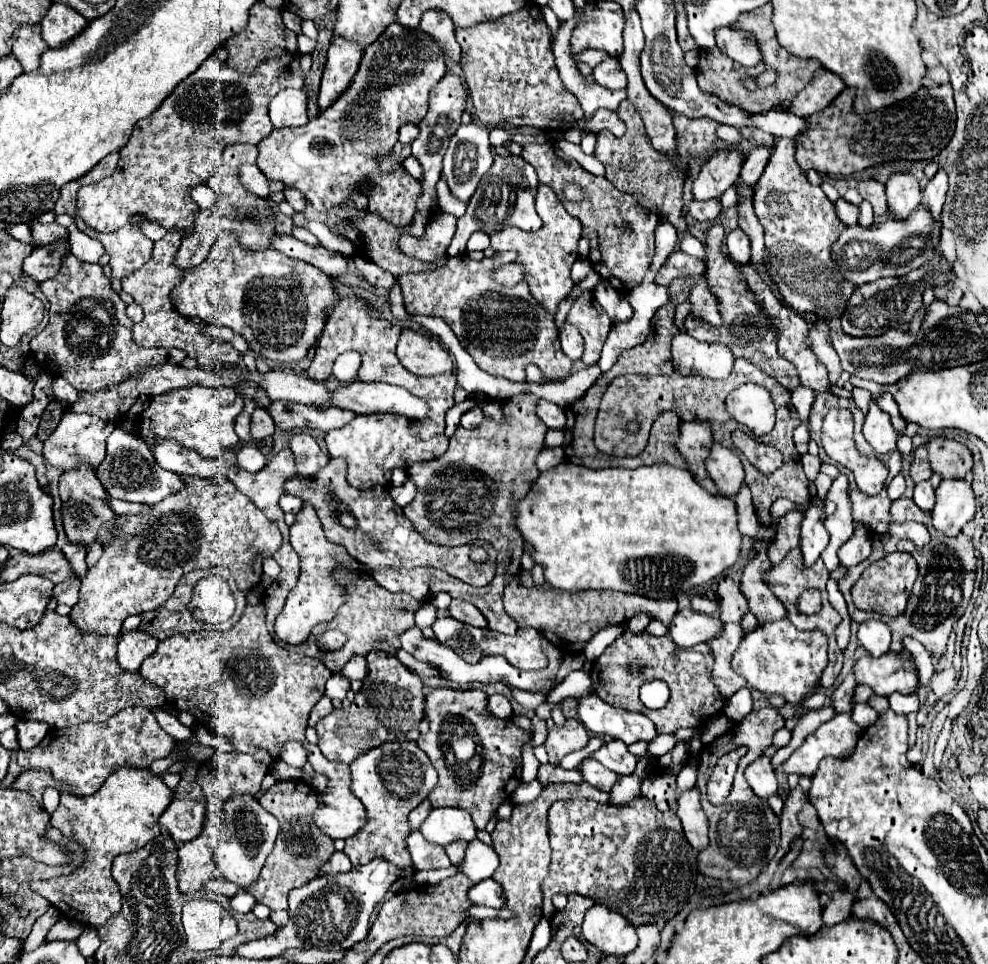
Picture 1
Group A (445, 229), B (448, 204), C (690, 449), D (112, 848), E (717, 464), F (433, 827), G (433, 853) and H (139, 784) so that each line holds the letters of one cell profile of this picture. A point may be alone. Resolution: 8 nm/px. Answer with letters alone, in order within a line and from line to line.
A
B
C
D H
E
F
G

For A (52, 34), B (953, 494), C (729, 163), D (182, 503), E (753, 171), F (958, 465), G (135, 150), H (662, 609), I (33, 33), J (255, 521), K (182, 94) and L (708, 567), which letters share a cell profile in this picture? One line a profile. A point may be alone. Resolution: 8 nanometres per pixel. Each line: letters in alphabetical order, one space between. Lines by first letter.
A
B
C
D J
E
F
G K
H
I
L

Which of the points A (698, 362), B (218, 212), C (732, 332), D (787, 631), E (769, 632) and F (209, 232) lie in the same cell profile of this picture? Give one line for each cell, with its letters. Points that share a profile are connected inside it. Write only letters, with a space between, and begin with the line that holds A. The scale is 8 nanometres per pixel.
A
B F
C
D E

